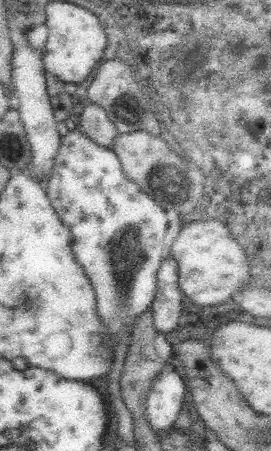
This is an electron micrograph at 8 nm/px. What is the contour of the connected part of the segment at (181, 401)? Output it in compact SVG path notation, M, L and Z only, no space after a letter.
M175 370L162 373L148 399L150 423L157 434L176 426L185 403L190 403L190 384Z

